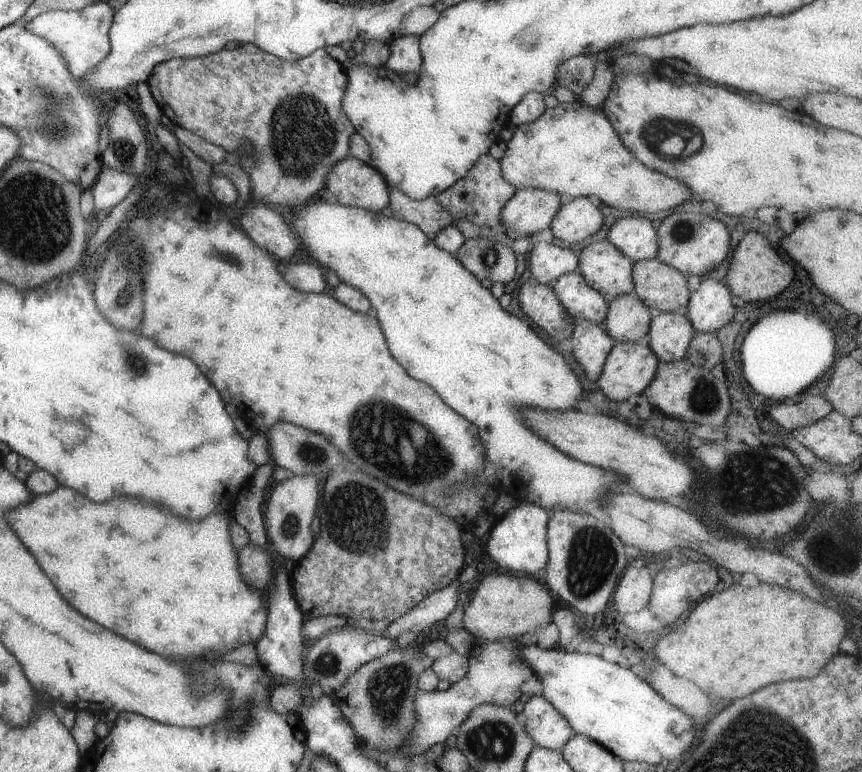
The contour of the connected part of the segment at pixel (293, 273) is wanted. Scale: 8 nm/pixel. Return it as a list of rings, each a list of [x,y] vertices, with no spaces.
[[[299,260],[289,266],[280,266],[283,278],[289,286],[301,292],[323,292],[325,290],[325,270],[313,260]]]

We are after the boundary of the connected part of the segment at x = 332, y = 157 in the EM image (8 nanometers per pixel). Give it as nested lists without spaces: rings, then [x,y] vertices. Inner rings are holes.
[[[240,43],[236,48],[232,50],[219,49],[215,54],[207,54],[207,56],[201,56],[201,58],[175,58],[175,60],[166,60],[162,63],[156,64],[146,83],[149,87],[149,92],[152,93],[153,100],[159,107],[161,114],[168,116],[169,120],[175,125],[184,127],[185,130],[192,132],[213,144],[222,146],[227,153],[238,152],[239,164],[245,168],[250,180],[249,192],[251,197],[261,200],[265,206],[288,214],[291,209],[299,207],[299,204],[305,205],[305,202],[309,198],[313,198],[319,189],[324,186],[324,178],[327,171],[330,170],[332,164],[335,164],[337,160],[342,159],[349,148],[349,137],[354,133],[350,120],[345,116],[342,111],[342,96],[346,89],[347,75],[345,68],[341,64],[336,63],[328,54],[324,48],[312,50],[307,56],[303,58],[286,61],[272,54],[263,52],[257,45],[251,43]],[[244,138],[247,138],[253,146],[253,154],[249,156],[248,149],[237,148],[237,145]]]

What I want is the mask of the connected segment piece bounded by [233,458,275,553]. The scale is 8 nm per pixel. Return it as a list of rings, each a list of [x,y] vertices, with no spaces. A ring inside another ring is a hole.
[[[271,458],[255,469],[251,482],[243,488],[243,492],[237,494],[237,500],[233,504],[233,518],[235,522],[248,534],[252,545],[258,549],[271,551],[267,546],[266,528],[263,524],[263,516],[259,512],[259,504],[263,500],[265,485],[271,480],[271,471],[275,467]]]

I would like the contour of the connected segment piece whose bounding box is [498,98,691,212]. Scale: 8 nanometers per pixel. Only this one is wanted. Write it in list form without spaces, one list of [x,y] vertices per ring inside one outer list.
[[[574,98],[569,103],[557,103],[555,108],[546,108],[533,122],[516,127],[498,161],[503,178],[515,190],[541,189],[572,197],[587,197],[593,194],[601,203],[629,212],[659,212],[675,208],[691,199],[690,190],[682,182],[643,166],[630,153],[601,107],[587,106],[579,98]]]

